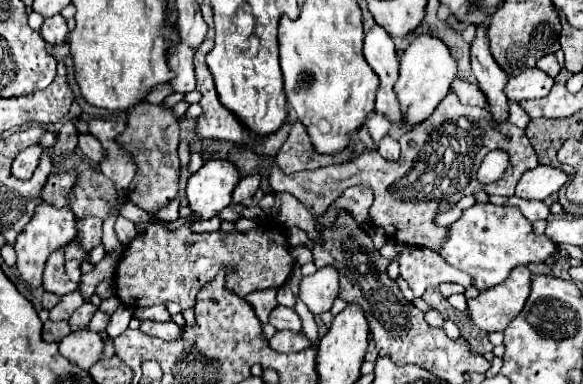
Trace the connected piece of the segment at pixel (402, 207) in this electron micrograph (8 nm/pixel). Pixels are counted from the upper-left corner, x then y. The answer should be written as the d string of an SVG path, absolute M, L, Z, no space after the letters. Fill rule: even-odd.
M452 92L436 106L434 114L424 124L418 124L416 128L412 128L412 132L406 132L400 138L400 144L402 156L398 162L384 162L378 152L364 152L352 162L332 164L318 170L302 170L292 176L272 172L272 156L232 150L230 158L246 172L258 168L268 170L272 190L290 192L314 216L320 216L332 204L332 200L336 200L348 186L370 186L374 192L374 204L368 210L372 224L376 228L382 228L388 238L400 244L426 246L432 252L440 252L444 240L448 238L448 228L434 224L440 206L456 204L462 196L476 194L480 190L486 194L510 198L514 196L514 188L522 174L538 166L536 152L530 140L524 136L522 128L516 128L512 124L492 124L492 116L488 110L460 104L456 94ZM492 150L504 150L510 156L510 166L498 182L482 184L478 182L476 172L484 156Z

